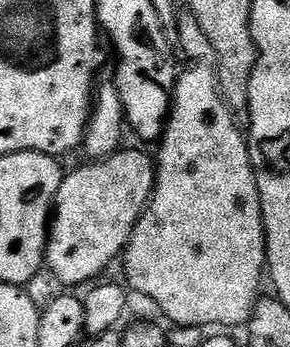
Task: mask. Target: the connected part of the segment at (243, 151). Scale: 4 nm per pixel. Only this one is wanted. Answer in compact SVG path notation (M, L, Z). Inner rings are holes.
M185 17L178 23L178 39L182 42L182 51L192 58L198 59L190 68L183 70L178 77L178 84L174 86L174 97L170 109L170 117L166 120L166 129L162 132L160 142L156 150L156 174L154 176L154 192L150 194L150 204L146 206L146 211L140 217L136 229L130 238L130 244L126 246L124 260L126 259L126 279L131 292L139 291L142 295L147 295L172 322L178 327L210 327L213 323L219 323L219 328L238 327L249 320L254 311L254 305L260 298L258 290L264 283L264 272L266 265L266 227L262 224L262 202L260 193L256 185L254 167L250 163L250 148L247 136L240 129L236 129L234 124L234 114L228 110L226 103L218 93L218 73L214 62L214 50L204 37L200 25L193 17Z

